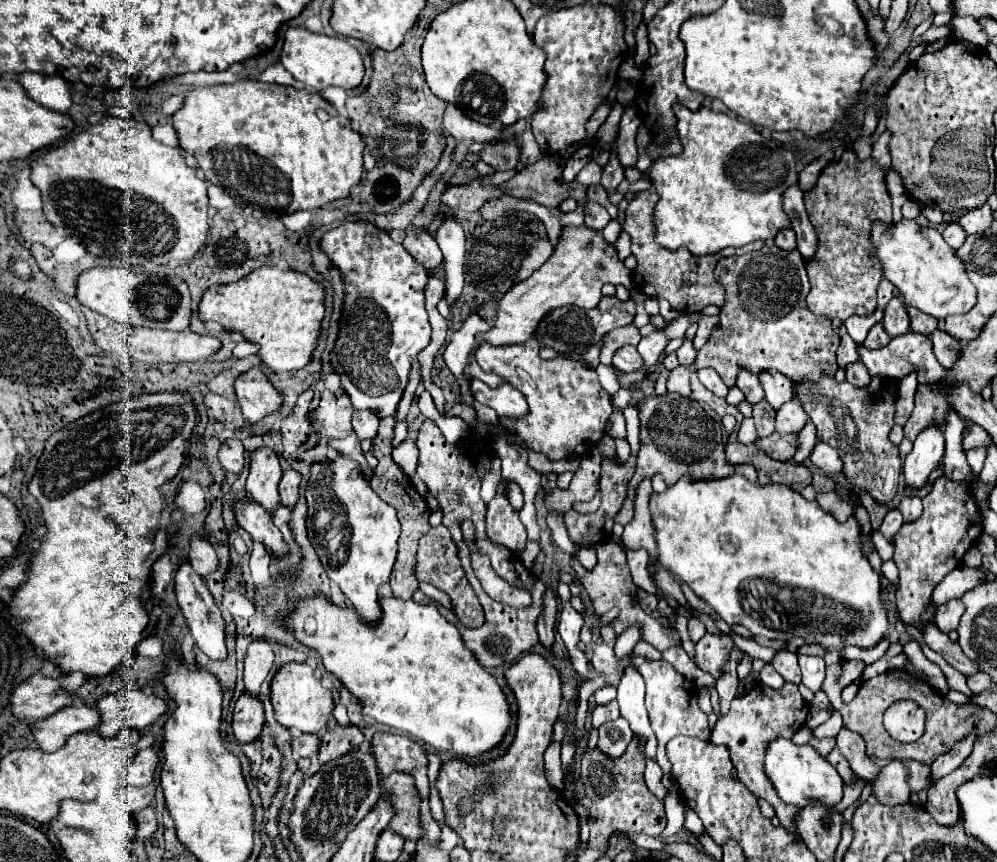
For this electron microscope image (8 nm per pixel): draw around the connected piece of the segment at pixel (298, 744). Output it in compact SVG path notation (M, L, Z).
M303 733L291 741L291 749L295 757L313 757L319 749L319 735Z

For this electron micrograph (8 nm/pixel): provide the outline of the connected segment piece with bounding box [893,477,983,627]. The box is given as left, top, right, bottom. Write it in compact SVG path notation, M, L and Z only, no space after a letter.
M939 477L933 489L923 497L923 517L917 523L905 523L893 537L893 561L899 569L899 589L895 595L903 621L915 627L933 621L933 611L929 609L933 587L963 561L965 551L977 541L981 531L981 517L971 489L963 483Z

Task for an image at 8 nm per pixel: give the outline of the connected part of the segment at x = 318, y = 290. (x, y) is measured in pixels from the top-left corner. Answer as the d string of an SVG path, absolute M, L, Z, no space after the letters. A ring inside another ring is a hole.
M259 267L243 279L227 285L213 285L199 303L199 319L215 321L225 331L237 331L259 345L259 359L269 371L295 371L307 365L315 349L323 319L323 287L303 273Z

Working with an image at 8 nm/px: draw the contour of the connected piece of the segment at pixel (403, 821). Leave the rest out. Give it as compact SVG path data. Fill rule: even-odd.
M391 773L383 781L383 797L391 801L395 815L389 827L403 839L419 839L419 793L407 773Z

